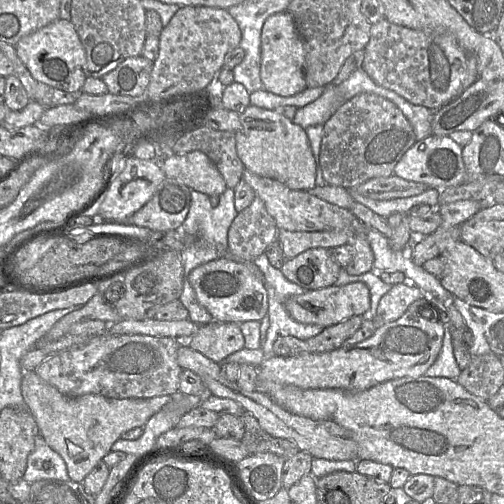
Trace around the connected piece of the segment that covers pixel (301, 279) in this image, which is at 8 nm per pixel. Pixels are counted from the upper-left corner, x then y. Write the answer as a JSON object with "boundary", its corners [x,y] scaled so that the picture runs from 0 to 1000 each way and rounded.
{"boundary":[[[619,492],[567,514],[558,538],[573,558],[611,577],[665,565],[677,534],[653,494]]]}

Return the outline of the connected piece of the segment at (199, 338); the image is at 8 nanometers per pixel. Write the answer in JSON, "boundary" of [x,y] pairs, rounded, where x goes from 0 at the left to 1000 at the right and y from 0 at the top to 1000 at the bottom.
{"boundary":[[[421,637],[399,645],[395,655],[361,685],[371,685],[437,722],[450,706],[482,692],[486,673],[476,643]]]}

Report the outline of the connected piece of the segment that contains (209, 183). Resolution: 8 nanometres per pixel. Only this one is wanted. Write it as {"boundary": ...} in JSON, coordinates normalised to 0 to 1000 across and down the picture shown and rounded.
{"boundary":[[[381,300],[331,313],[323,339],[329,351],[359,359],[379,377],[437,389],[450,367],[425,321],[399,300]]]}

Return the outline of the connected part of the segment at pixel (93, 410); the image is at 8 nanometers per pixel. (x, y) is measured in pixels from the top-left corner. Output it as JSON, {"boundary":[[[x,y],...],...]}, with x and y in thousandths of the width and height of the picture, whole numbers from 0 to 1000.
{"boundary":[[[69,734],[46,738],[42,778],[54,812],[73,839],[77,861],[125,909],[139,952],[155,958],[163,958],[196,915],[220,895],[222,883],[240,869],[244,859],[272,847],[286,847],[292,835],[339,792],[339,784],[248,792],[212,790],[192,782],[137,788],[83,754]]]}

